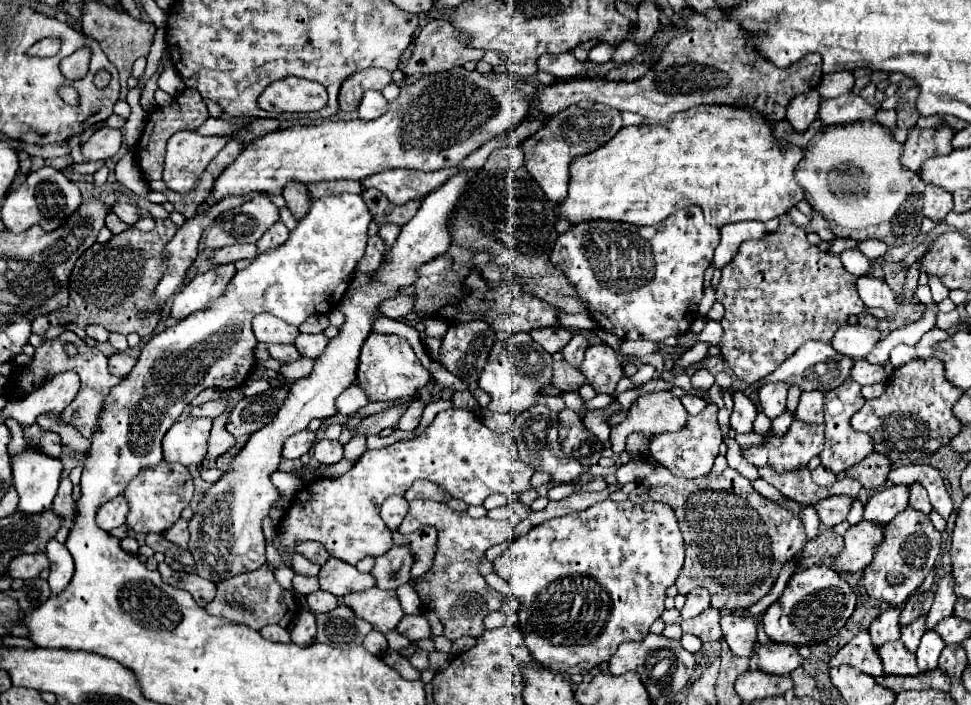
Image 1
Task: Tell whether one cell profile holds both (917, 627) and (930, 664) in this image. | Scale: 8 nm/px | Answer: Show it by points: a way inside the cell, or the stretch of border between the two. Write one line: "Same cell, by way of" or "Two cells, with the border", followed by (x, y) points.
Two cells, with the border (915, 653), (918, 649), (918, 646), (920, 645), (920, 640), (922, 639), (922, 636), (926, 633), (927, 629)

